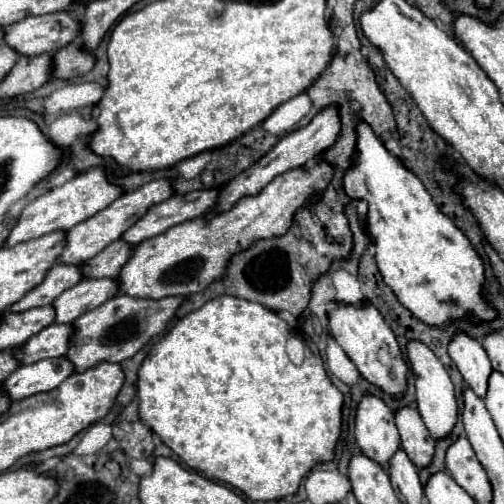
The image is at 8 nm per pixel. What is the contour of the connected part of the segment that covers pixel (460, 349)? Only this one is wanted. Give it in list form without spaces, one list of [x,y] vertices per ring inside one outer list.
[[[458,333],[448,345],[448,355],[464,377],[466,385],[480,397],[486,397],[486,381],[492,373],[490,359],[476,339],[470,339],[464,333]]]

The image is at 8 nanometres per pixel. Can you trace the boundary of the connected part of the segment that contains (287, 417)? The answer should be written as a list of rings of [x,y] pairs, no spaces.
[[[220,295],[212,301],[208,301],[206,305],[202,305],[198,311],[188,313],[186,317],[178,319],[178,323],[174,325],[174,329],[164,335],[148,353],[148,357],[144,359],[140,371],[138,371],[138,399],[140,399],[140,419],[156,433],[160,435],[160,439],[194,471],[202,473],[204,477],[212,477],[218,479],[222,483],[228,483],[236,489],[240,489],[246,497],[250,497],[252,501],[276,501],[282,499],[286,495],[294,495],[298,491],[298,485],[302,481],[302,477],[318,463],[328,463],[334,459],[334,451],[338,445],[338,437],[342,433],[342,403],[344,403],[344,395],[334,387],[334,383],[330,381],[326,369],[324,369],[324,361],[318,353],[318,347],[314,343],[306,345],[306,361],[296,367],[290,363],[288,355],[286,355],[286,341],[290,337],[290,327],[286,325],[284,319],[280,319],[274,311],[246,301],[246,299],[238,299],[238,297],[230,297],[230,295]]]

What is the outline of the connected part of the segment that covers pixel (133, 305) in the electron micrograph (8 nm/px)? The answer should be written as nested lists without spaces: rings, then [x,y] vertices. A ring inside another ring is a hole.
[[[120,293],[74,321],[76,333],[70,341],[66,357],[76,365],[76,373],[86,371],[100,361],[122,363],[124,359],[130,359],[136,351],[140,351],[152,337],[160,335],[174,319],[178,307],[184,301],[186,297],[164,297],[162,301],[150,301]]]

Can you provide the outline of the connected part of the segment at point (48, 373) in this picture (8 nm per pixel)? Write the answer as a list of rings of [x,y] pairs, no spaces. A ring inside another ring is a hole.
[[[54,357],[54,359],[42,359],[30,365],[18,367],[6,381],[6,393],[12,401],[30,397],[34,393],[52,391],[56,389],[64,379],[68,379],[74,373],[74,365],[66,361],[66,357]]]

